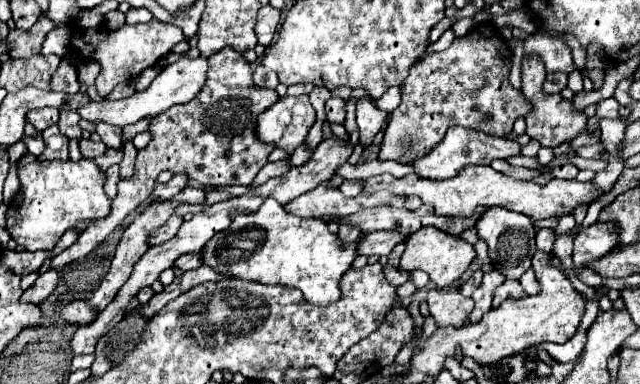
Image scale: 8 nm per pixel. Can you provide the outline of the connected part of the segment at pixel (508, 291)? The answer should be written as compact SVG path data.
M503 281L499 287L495 287L495 293L493 293L493 307L499 307L501 301L505 299L519 299L519 297L525 297L527 293L523 291L523 287L519 285L519 281Z

